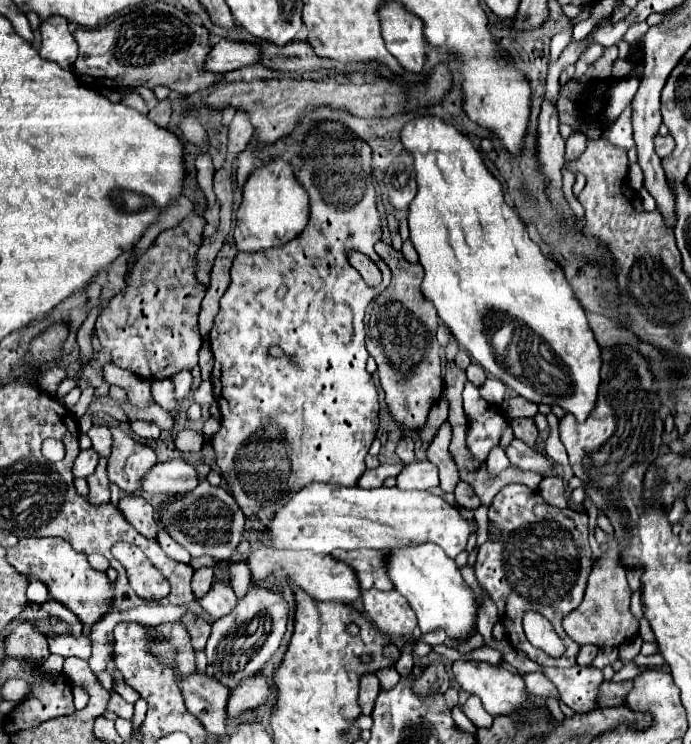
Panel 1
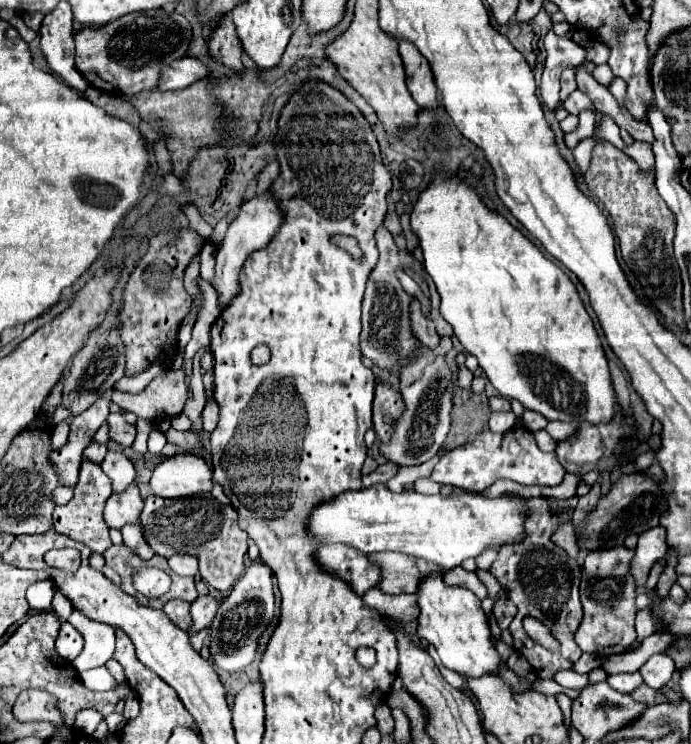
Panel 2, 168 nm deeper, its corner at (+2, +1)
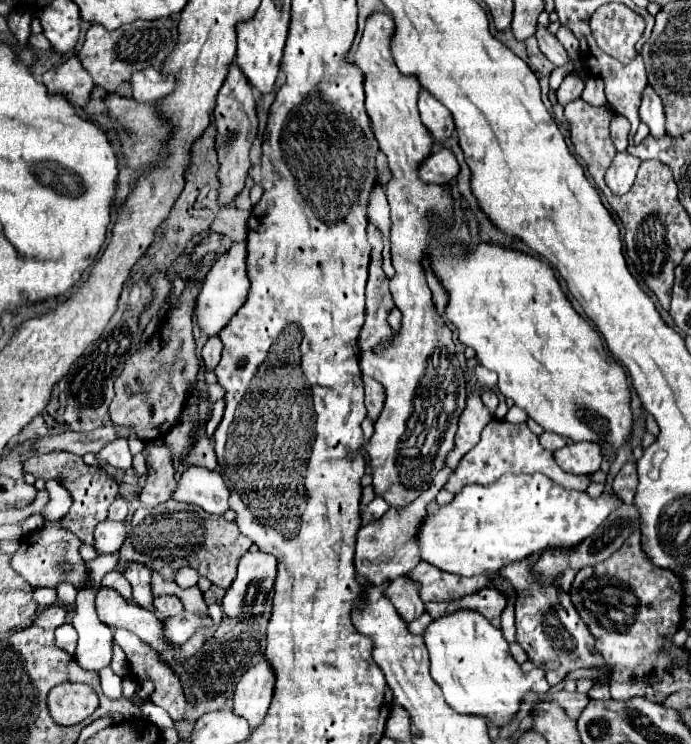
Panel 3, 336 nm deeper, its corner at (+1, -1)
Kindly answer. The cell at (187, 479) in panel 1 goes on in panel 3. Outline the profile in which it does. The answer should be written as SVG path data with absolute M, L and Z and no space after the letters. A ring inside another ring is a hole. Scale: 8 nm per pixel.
M186 466L172 498L200 506L210 514L224 514L228 510L228 494L230 492L218 472L202 466Z

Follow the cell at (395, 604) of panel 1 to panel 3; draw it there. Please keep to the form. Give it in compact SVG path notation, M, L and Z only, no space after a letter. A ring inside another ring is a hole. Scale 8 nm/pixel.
M404 576L392 580L384 596L394 604L400 618L406 622L412 622L424 614L424 602L418 596L418 584L414 584L414 580L406 580Z

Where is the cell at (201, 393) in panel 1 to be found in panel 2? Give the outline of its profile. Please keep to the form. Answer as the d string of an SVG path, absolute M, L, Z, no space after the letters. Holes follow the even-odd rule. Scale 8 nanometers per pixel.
M183 368L173 371L164 369L139 394L113 390L113 402L119 408L133 412L147 422L157 422L159 416L171 418L181 414L187 398L189 398L189 382Z

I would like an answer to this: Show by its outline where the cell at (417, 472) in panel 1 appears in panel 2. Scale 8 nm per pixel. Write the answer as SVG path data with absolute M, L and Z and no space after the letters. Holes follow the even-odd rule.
M513 426L513 430L507 430L503 434L493 434L491 430L485 430L471 438L465 446L453 448L447 452L439 464L435 466L431 480L439 484L451 484L455 488L471 490L471 492L483 492L491 484L495 484L501 478L525 484L525 486L557 486L561 484L565 476L565 468L559 464L555 452L541 452L535 444L533 432L525 426Z

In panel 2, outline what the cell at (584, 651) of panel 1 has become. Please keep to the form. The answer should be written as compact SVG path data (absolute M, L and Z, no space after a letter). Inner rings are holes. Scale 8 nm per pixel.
M585 652L585 654L577 660L577 664L573 664L573 670L579 672L579 674L589 674L589 672L591 672L593 668L597 668L597 666L601 666L601 660L599 660L597 656Z

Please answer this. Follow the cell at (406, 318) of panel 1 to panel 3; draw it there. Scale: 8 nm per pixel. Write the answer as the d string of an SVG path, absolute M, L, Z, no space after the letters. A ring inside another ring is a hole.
M374 224L368 226L368 242L372 246L372 260L366 284L366 322L358 340L362 352L374 350L394 338L394 330L388 324L388 314L396 308L388 288L390 278L382 270L382 234Z

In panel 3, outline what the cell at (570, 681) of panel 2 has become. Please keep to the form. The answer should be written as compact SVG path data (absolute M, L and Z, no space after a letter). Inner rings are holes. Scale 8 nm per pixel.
M460 608L438 616L428 624L424 642L430 652L430 674L434 682L438 682L444 690L446 702L462 714L488 716L496 726L502 726L518 712L520 700L528 690L550 690L550 684L540 668L534 668L532 672L520 670L500 628L476 610Z

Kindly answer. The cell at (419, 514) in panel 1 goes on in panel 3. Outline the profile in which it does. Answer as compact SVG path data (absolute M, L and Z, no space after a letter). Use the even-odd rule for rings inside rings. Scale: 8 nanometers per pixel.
M506 474L490 486L466 484L450 504L444 506L436 502L428 504L426 518L420 522L414 538L420 548L422 560L426 560L428 564L450 574L478 576L484 572L498 572L504 564L522 560L546 548L554 548L554 546L572 548L580 544L580 540L588 538L602 524L608 512L612 512L618 504L622 502L614 494L602 494L598 498L590 498L586 492L564 490L562 486L554 484L542 474L530 474L530 476Z

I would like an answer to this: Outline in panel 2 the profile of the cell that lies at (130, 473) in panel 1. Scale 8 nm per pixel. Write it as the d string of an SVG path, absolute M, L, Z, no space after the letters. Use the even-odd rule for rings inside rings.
M133 482L125 492L113 494L105 504L105 524L109 528L121 530L125 524L135 524L141 516L143 500L139 496L139 488Z

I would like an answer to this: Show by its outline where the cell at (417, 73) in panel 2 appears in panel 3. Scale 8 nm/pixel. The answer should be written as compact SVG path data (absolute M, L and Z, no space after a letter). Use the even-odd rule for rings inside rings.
M420 88L418 110L420 110L422 124L436 140L446 140L454 132L452 114L426 88Z

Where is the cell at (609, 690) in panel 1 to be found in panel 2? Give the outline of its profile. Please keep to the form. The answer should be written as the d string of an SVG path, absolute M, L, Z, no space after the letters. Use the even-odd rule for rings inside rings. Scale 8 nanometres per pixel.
M643 684L641 688L637 688L631 696L633 696L637 702L643 702L643 704L647 704L647 706L667 702L667 698L663 696L663 692L661 692L661 690L653 690L653 688L649 688L647 684Z

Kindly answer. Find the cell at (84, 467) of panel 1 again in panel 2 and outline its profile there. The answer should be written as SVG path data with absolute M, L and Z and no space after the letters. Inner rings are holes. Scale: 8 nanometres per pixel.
M93 442L93 444L89 444L87 448L85 448L85 454L87 454L87 458L91 460L91 462L95 462L95 464L101 464L103 462L103 458L105 458L105 454L107 454L107 444L97 444L97 442Z

